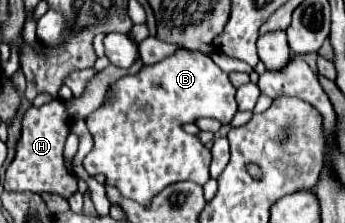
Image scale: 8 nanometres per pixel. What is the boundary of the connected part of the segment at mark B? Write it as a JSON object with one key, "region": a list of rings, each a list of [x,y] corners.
{"region":[[[177,50],[161,62],[141,68],[141,72],[135,76],[123,76],[111,86],[111,92],[111,102],[103,104],[91,114],[89,132],[93,136],[93,148],[83,160],[83,166],[89,174],[105,174],[107,184],[113,184],[123,196],[143,206],[149,204],[149,200],[161,192],[161,188],[173,182],[191,180],[203,186],[209,180],[211,152],[197,140],[197,136],[185,134],[181,128],[185,122],[195,122],[201,116],[229,122],[237,112],[235,88],[229,82],[229,76],[221,72],[221,68],[217,68],[209,56],[201,52]]]}

